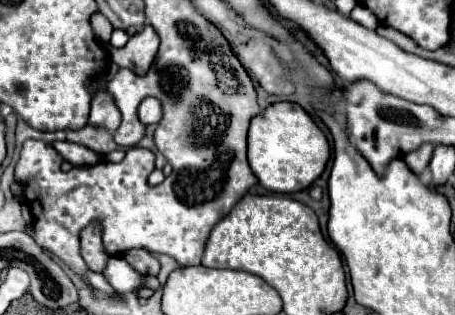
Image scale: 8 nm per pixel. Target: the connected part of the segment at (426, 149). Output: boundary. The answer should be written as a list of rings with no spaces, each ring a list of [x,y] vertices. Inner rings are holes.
[[[423,145],[423,147],[419,147],[417,151],[407,153],[407,155],[403,157],[403,161],[407,163],[407,167],[409,167],[415,175],[421,175],[423,169],[429,165],[431,155],[433,155],[433,145]]]

